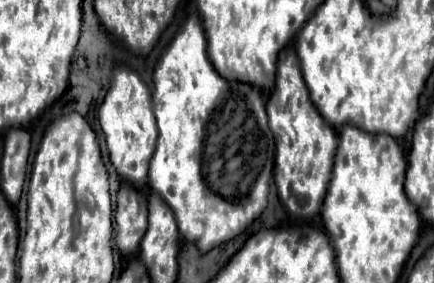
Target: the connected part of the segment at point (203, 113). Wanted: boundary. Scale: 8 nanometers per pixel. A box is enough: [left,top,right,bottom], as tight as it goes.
[148,17,274,253]

